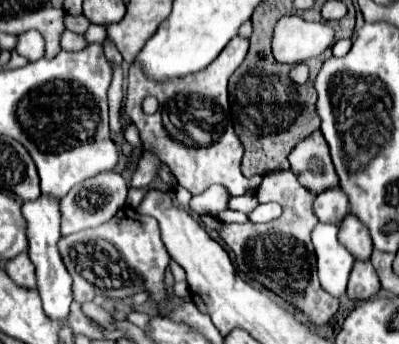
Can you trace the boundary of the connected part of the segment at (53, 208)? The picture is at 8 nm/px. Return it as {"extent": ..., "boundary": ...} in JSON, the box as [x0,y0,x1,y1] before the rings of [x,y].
{"extent":[23,195,73,321],"boundary":[[[43,195],[35,201],[25,201],[23,217],[27,221],[27,241],[29,241],[27,255],[37,269],[37,287],[43,299],[43,311],[49,319],[65,321],[69,317],[69,305],[73,301],[73,293],[71,293],[71,275],[65,269],[65,263],[61,263],[61,253],[57,251],[57,239],[61,239],[59,201],[51,197],[43,197]]]}

